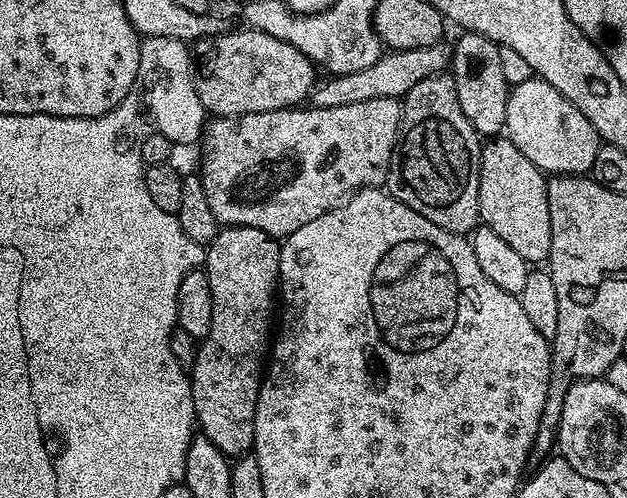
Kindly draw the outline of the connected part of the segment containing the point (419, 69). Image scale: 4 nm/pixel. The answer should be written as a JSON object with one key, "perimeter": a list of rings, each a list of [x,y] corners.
{"perimeter":[[[445,43],[418,49],[389,51],[363,71],[342,73],[325,79],[329,81],[322,80],[311,94],[311,105],[315,109],[326,109],[327,107],[344,107],[347,103],[359,103],[363,99],[379,99],[380,97],[401,99],[411,91],[411,87],[415,87],[415,83],[419,83],[419,79],[427,79],[436,73],[446,72],[450,61],[451,49]]]}

